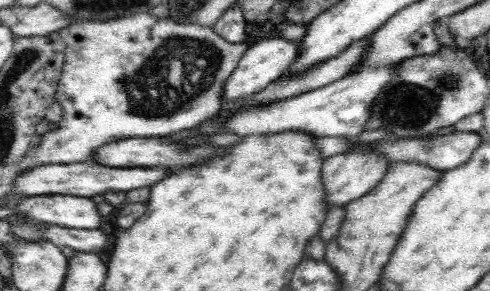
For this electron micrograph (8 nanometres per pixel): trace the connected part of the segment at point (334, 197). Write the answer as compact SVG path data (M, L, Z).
M367 143L355 152L333 155L325 159L322 165L322 184L326 188L326 206L328 209L333 207L346 206L350 201L358 200L366 193L369 193L387 173L390 167L387 158L379 151L375 150L373 144Z

